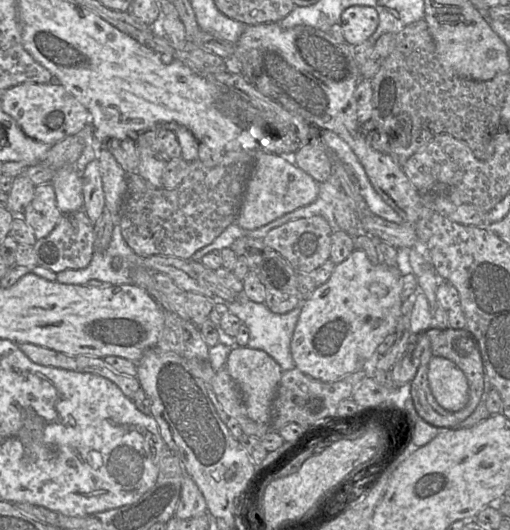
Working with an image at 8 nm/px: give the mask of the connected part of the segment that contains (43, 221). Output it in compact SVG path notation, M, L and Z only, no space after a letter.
M51 183L35 186L34 197L21 215L32 228L37 240L48 236L62 216Z

